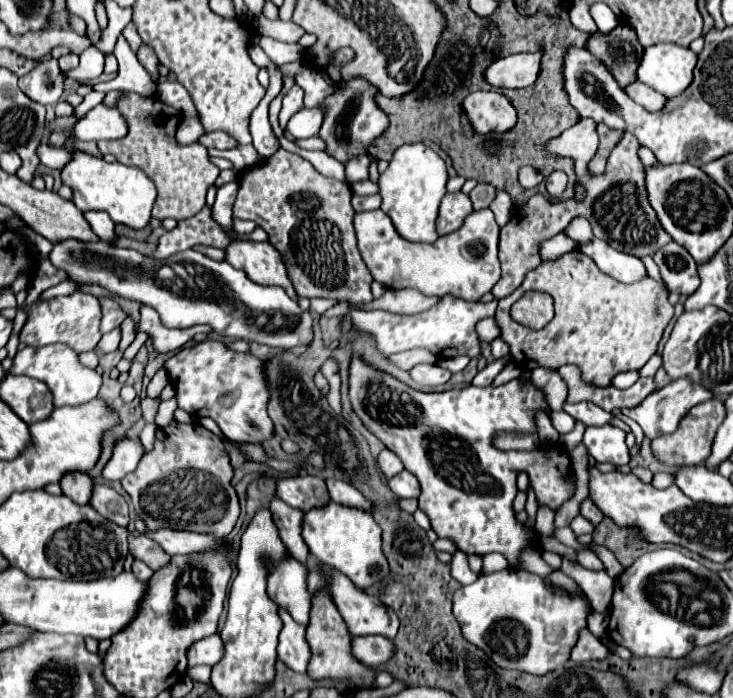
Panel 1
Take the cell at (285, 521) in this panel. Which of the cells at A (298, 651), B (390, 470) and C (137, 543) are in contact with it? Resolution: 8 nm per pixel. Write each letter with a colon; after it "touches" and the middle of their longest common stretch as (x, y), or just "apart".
A: apart
B: apart
C: apart

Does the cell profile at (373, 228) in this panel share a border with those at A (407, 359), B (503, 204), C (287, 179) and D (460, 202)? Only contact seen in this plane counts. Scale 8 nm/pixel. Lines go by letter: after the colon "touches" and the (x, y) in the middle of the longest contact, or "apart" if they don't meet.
A: apart
B: touches (494, 218)
C: touches (359, 249)
D: touches (459, 227)

